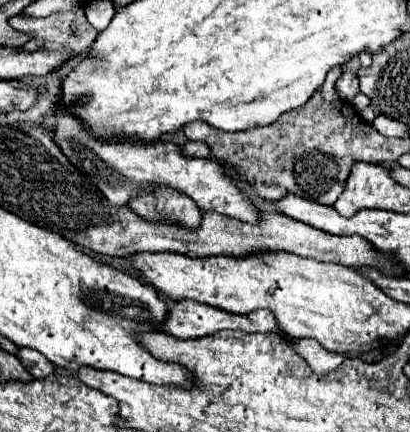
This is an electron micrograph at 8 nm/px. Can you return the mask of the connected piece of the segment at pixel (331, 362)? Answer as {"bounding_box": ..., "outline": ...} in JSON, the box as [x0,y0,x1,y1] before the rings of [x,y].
{"bounding_box":[284,336,346,374],"outline":[[[284,336],[284,338],[290,340],[292,348],[310,364],[310,368],[312,368],[316,374],[328,374],[328,372],[336,370],[336,368],[346,360],[344,354],[328,352],[326,348],[322,348],[322,346],[320,346],[318,342],[314,342],[314,340],[288,338],[288,336]]]}

